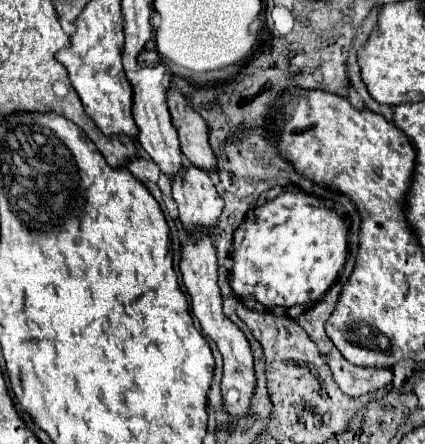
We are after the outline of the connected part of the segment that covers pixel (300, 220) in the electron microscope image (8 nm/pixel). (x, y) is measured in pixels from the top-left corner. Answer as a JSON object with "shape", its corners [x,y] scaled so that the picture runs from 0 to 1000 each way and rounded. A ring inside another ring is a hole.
{"shape":[[[659,432],[645,450],[598,468],[551,523],[551,559],[541,572],[551,599],[541,608],[541,644],[560,671],[593,662],[616,689],[635,698],[654,689],[720,689],[734,676],[762,671],[762,658],[772,658],[800,617],[800,604],[809,604],[814,572],[819,514],[809,491],[786,468],[762,464],[744,441],[720,432]]]}

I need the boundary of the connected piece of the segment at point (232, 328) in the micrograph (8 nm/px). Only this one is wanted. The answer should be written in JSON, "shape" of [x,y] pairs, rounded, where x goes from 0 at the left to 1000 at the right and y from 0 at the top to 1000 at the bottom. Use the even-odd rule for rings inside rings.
{"shape":[[[452,532],[438,536],[438,550],[428,554],[428,631],[438,640],[438,653],[452,671],[452,703],[471,725],[475,748],[504,766],[513,779],[522,806],[527,806],[527,847],[522,847],[522,901],[527,923],[541,932],[541,941],[579,941],[588,937],[593,919],[593,883],[602,865],[598,847],[598,815],[593,815],[593,788],[574,757],[574,748],[522,703],[522,662],[513,649],[513,595],[508,595],[508,559],[489,532],[475,532],[466,541],[452,541]]]}

